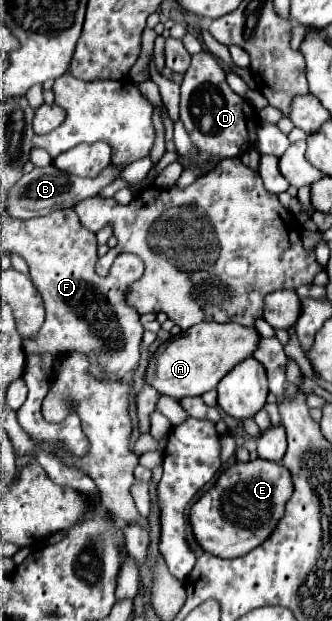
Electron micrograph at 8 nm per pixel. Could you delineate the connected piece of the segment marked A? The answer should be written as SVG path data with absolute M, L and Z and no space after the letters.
M212 321L198 323L196 327L190 327L188 331L168 341L164 349L156 353L154 381L150 381L150 385L158 393L168 395L176 401L184 397L198 397L214 389L216 383L220 383L220 379L236 363L240 363L240 359L250 357L258 341L260 341L260 335L256 333L256 329L250 329L250 327L246 329L246 327L240 327L238 323L224 323L224 325L212 323Z

